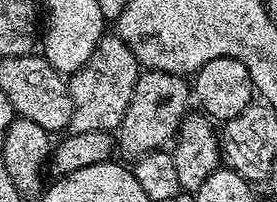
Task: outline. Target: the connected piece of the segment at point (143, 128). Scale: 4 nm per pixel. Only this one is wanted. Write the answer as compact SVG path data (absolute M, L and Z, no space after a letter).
M142 70L131 93L131 105L127 105L123 121L115 128L115 143L119 151L121 149L129 161L136 161L147 153L168 148L190 110L189 99L191 103L191 83L185 75Z

